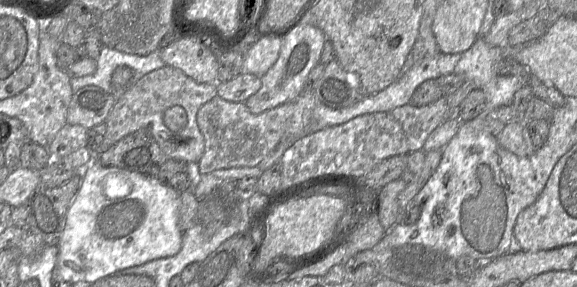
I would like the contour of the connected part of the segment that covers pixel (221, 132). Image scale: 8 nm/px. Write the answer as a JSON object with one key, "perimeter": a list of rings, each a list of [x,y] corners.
{"perimeter":[[[216,95],[197,112],[197,124],[204,137],[204,152],[198,161],[201,175],[219,169],[257,166],[288,132],[288,122],[293,113],[294,101],[254,114],[244,102],[227,101]]]}

